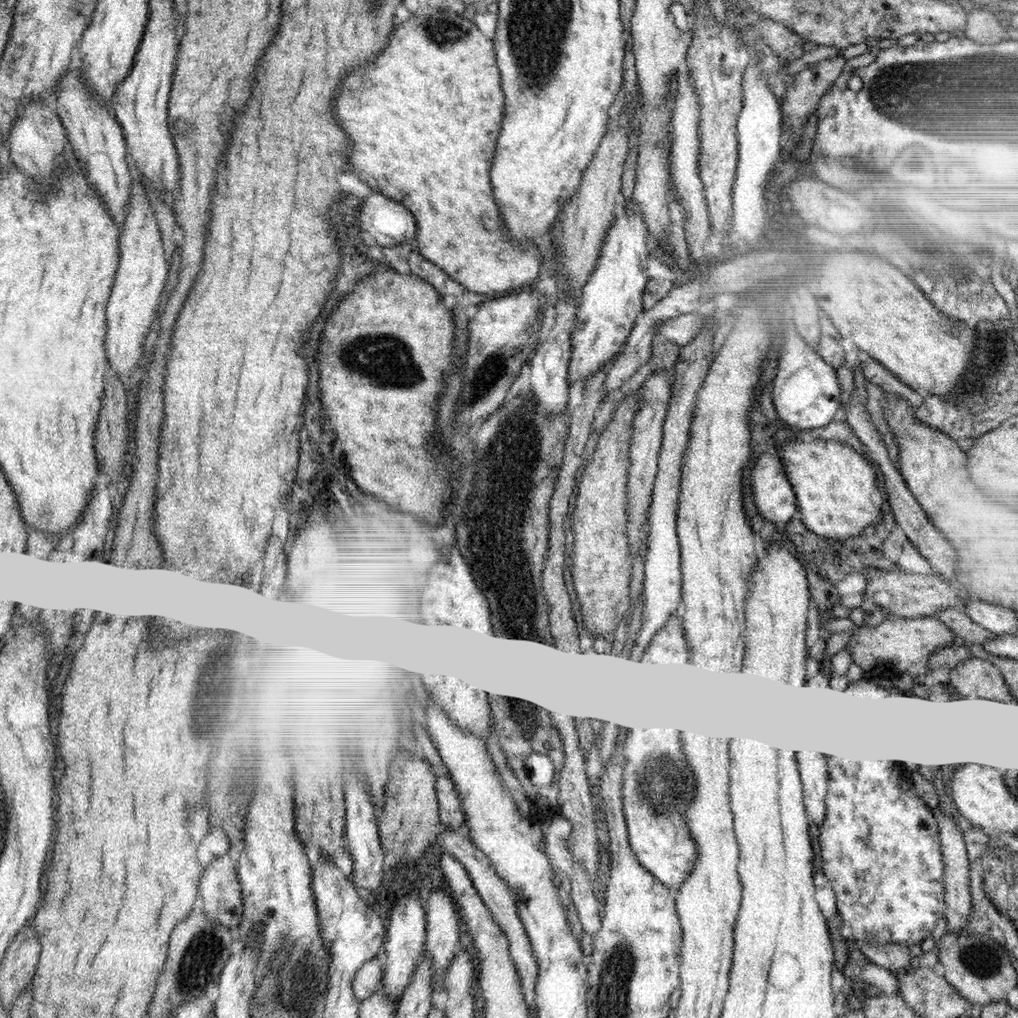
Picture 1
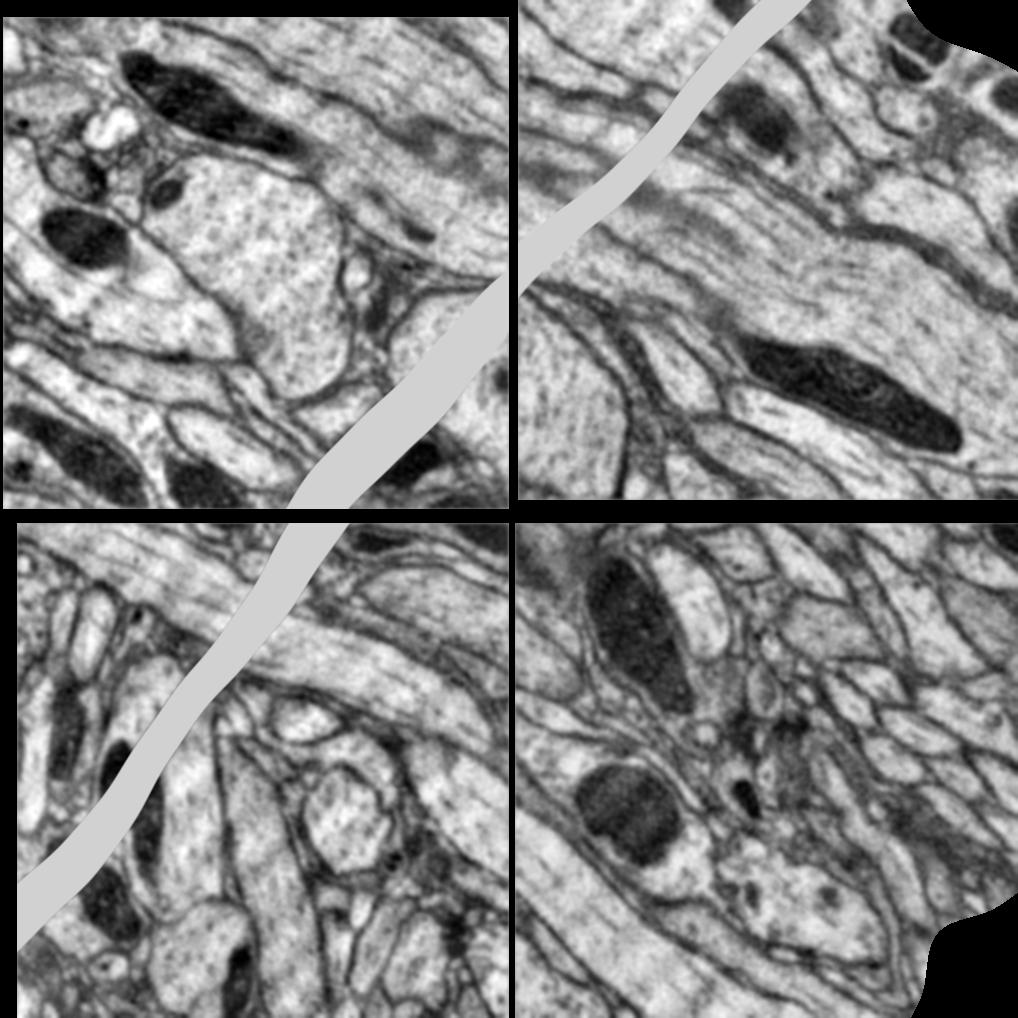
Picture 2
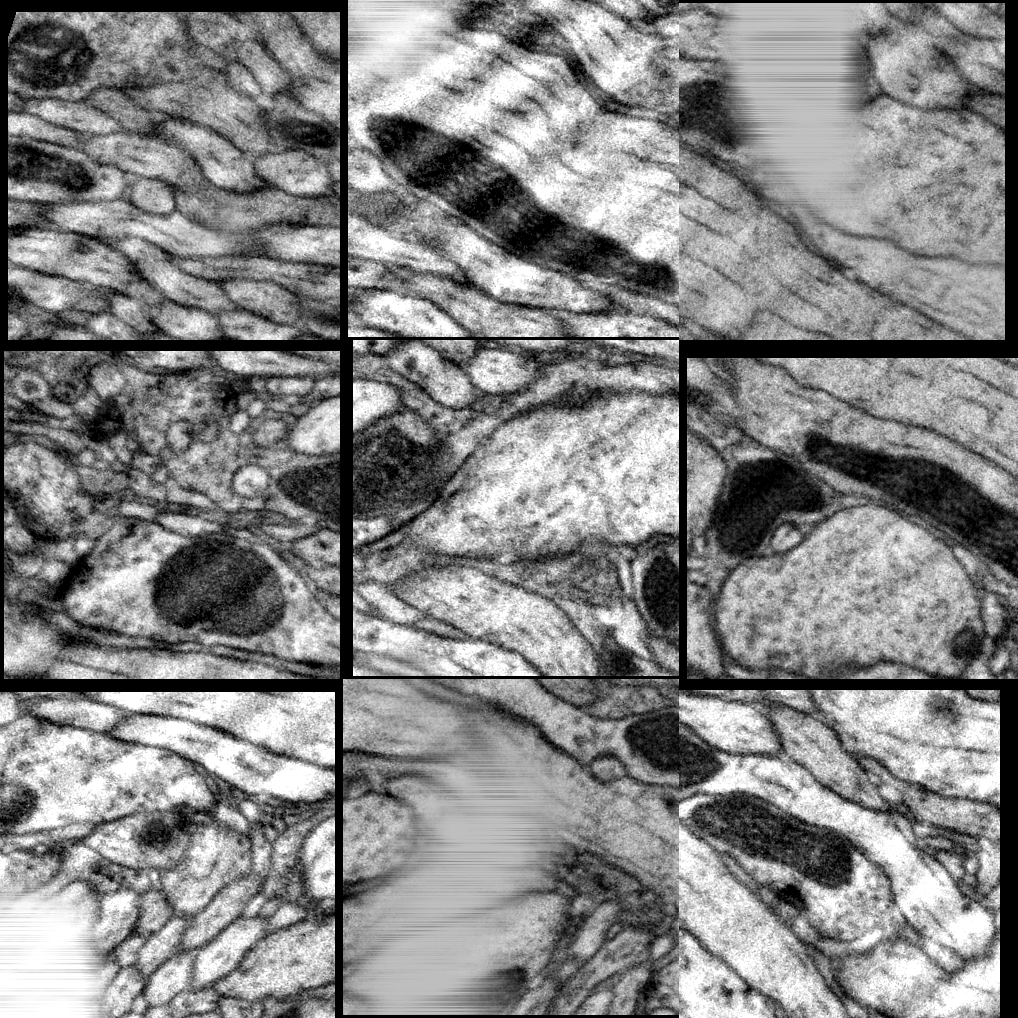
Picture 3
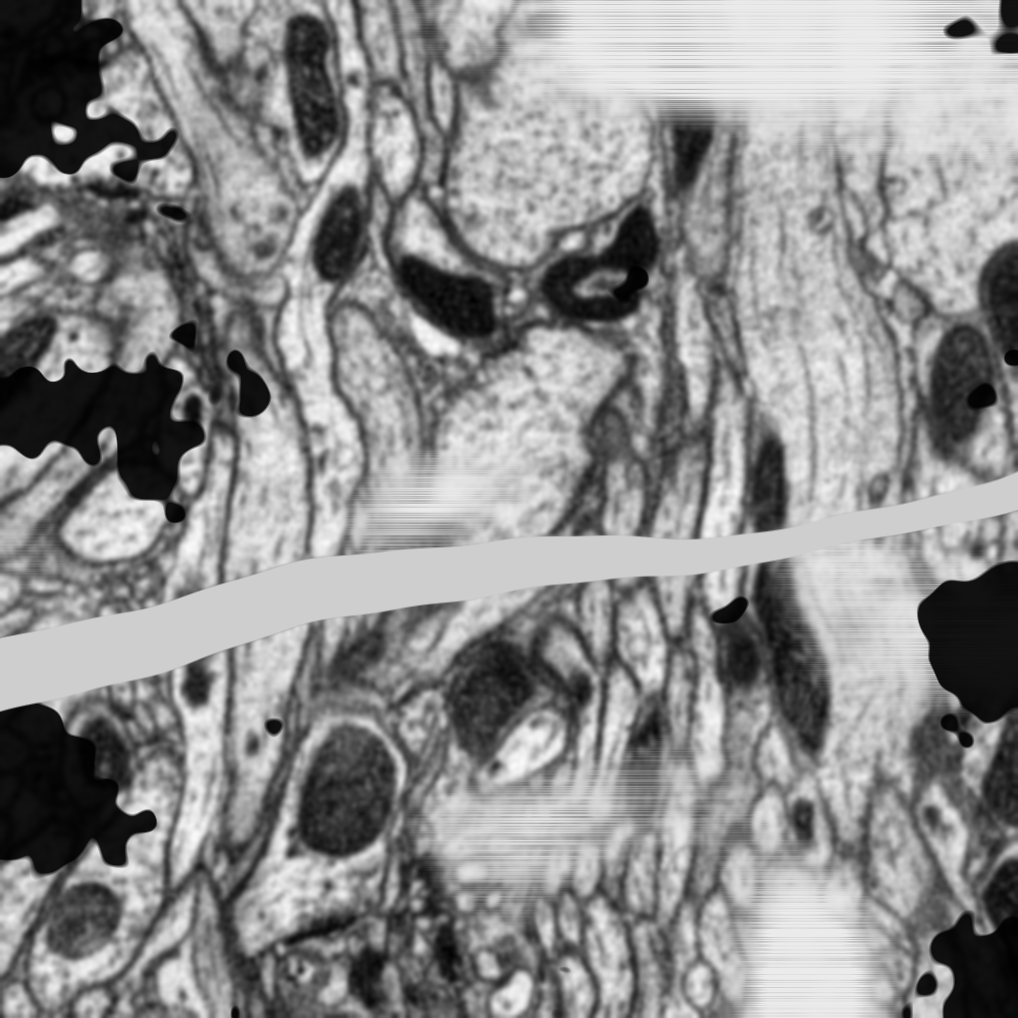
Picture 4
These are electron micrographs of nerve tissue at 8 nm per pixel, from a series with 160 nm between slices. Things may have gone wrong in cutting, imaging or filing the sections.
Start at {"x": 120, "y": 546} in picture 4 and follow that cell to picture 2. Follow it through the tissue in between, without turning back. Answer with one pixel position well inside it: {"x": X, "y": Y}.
{"x": 347, "y": 827}

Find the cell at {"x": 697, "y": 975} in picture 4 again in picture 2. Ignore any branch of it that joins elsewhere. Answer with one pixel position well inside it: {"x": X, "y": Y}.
{"x": 991, "y": 685}

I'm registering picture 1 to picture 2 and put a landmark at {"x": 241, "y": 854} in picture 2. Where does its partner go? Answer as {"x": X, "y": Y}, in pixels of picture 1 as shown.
{"x": 945, "y": 439}

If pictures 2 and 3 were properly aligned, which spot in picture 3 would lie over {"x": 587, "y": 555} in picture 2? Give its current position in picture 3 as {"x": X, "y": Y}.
{"x": 479, "y": 469}

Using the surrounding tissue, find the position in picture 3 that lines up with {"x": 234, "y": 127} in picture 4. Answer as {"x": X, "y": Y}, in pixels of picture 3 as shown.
{"x": 726, "y": 895}

